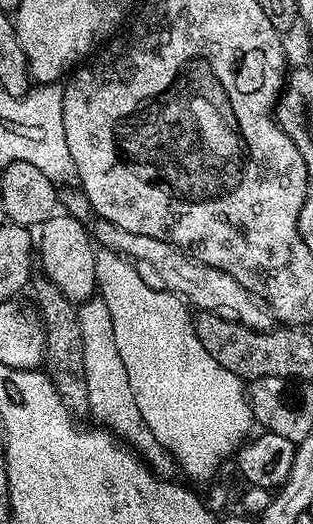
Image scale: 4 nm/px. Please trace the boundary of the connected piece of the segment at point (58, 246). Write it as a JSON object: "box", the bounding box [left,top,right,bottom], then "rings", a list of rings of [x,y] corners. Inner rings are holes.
{"box":[38,214,98,304],"rings":[[[60,214],[51,215],[50,218],[41,225],[40,231],[42,230],[42,236],[40,234],[38,238],[40,264],[41,267],[42,264],[44,266],[43,273],[45,277],[50,278],[52,282],[68,296],[71,302],[81,304],[85,301],[89,301],[97,291],[98,272],[96,270],[95,258],[97,249],[91,233],[89,236],[87,230],[83,226],[85,223],[71,214],[63,215],[64,216],[60,216]]]}

